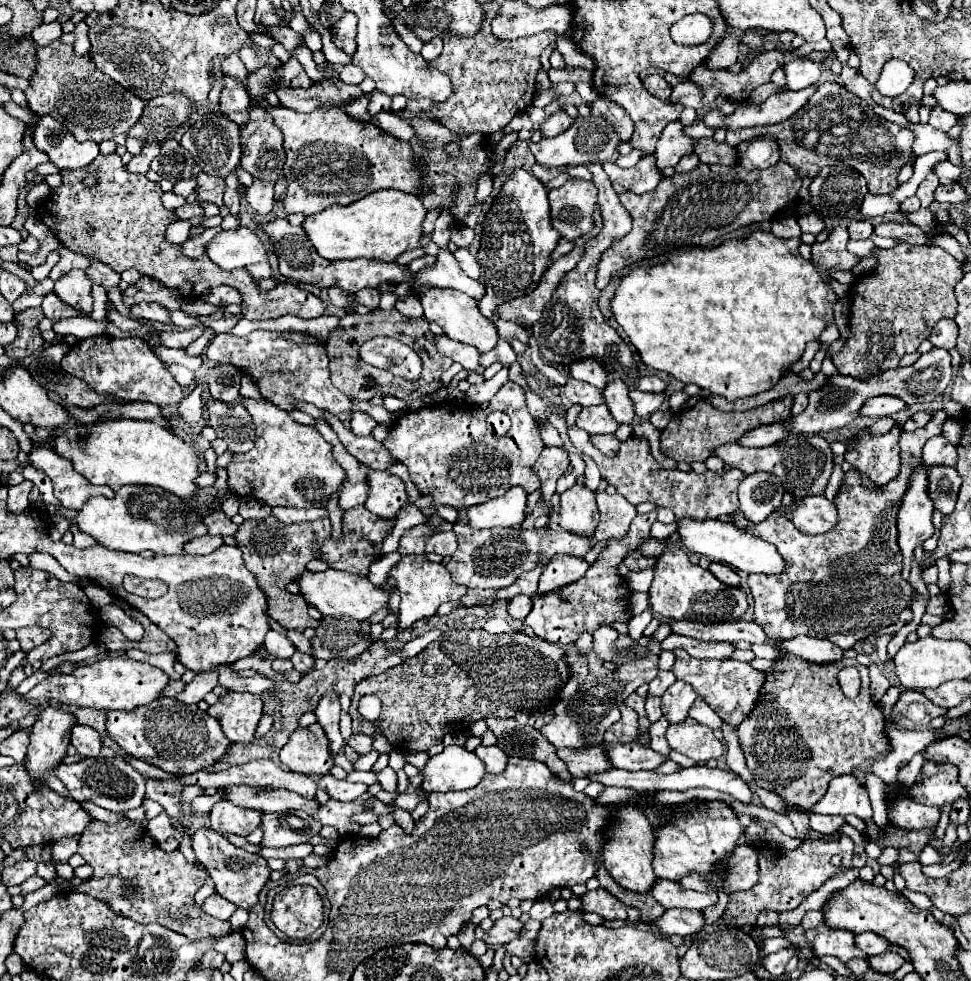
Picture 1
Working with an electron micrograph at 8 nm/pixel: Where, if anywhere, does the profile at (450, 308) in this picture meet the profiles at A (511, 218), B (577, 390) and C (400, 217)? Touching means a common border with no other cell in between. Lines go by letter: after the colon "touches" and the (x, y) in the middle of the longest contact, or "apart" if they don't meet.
A: touches (480, 310)
B: apart
C: apart

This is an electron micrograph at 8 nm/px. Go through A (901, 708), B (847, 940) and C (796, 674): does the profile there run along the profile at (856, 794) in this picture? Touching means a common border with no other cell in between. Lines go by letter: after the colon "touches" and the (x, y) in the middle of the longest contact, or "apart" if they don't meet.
A: apart
B: apart
C: touches (828, 785)

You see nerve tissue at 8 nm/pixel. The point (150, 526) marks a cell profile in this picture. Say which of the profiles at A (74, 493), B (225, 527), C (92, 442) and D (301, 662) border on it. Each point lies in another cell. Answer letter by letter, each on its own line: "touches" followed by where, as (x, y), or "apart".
A: touches (96, 495)
B: touches (204, 525)
C: touches (151, 485)
D: apart

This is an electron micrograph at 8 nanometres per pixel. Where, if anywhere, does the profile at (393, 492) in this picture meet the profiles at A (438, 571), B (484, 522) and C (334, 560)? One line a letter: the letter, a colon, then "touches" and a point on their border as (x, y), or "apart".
A: apart
B: apart
C: touches (376, 514)

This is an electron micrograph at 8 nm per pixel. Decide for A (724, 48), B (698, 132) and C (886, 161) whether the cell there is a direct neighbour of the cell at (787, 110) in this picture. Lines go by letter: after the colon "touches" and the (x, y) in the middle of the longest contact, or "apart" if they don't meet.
A: apart
B: touches (707, 124)
C: touches (781, 120)

